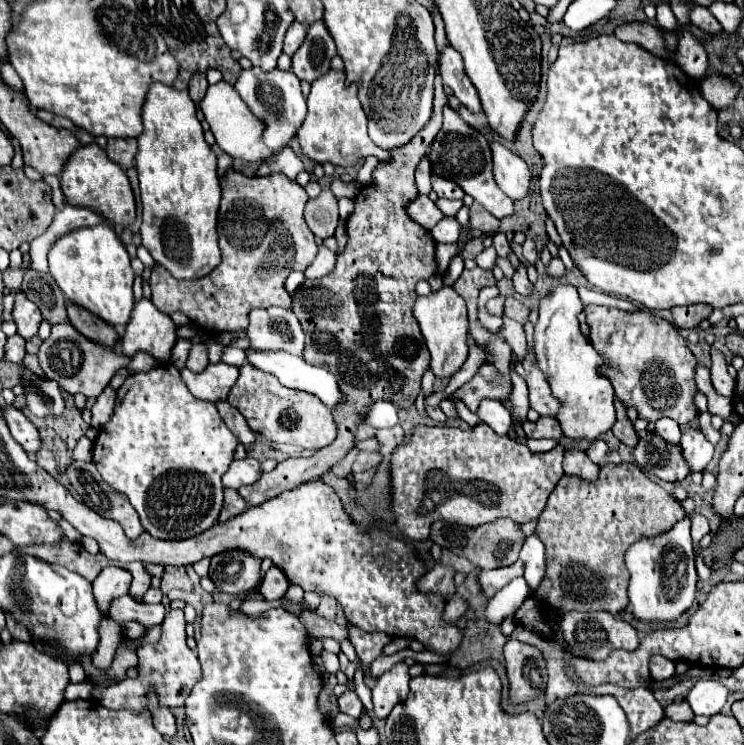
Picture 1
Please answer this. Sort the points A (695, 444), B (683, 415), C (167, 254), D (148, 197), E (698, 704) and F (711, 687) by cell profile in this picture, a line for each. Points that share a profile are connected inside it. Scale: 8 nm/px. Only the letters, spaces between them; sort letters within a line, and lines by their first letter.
A
B
C D
E F

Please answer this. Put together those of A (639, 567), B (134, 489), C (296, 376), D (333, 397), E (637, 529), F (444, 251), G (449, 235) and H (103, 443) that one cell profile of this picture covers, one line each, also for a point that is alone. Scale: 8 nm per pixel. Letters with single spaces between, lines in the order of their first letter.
A
B H
C D
E
F
G

